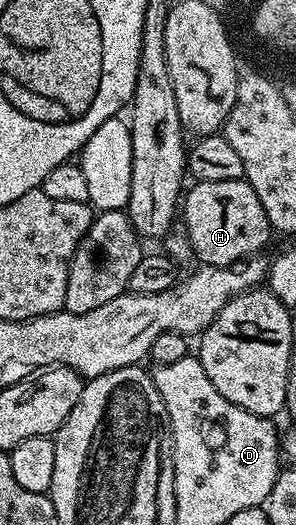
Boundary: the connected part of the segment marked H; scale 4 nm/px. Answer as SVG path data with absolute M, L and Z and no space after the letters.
M246 179L233 182L195 182L186 189L181 200L181 220L185 227L185 235L190 244L190 251L194 259L199 259L200 265L212 264L222 268L230 268L248 258L262 253L267 239L273 236L273 229L269 218L265 218L265 210L257 199L253 186Z

